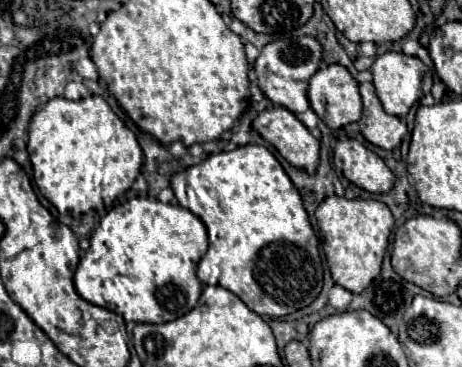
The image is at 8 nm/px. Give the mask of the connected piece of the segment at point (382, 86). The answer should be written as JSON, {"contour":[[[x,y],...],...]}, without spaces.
{"contour":[[[388,51],[384,55],[378,55],[370,71],[374,75],[374,87],[384,105],[384,111],[392,113],[396,117],[406,117],[410,107],[422,97],[422,93],[424,93],[422,87],[426,81],[428,81],[428,91],[432,87],[432,71],[418,57],[408,57],[404,53]]]}

